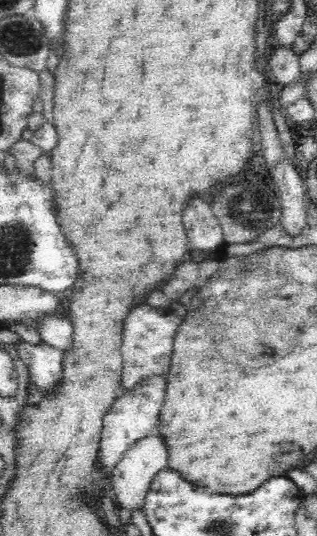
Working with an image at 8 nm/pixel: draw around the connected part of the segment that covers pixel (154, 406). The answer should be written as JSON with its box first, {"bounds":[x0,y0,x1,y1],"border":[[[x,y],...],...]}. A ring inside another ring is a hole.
{"bounds":[100,374,167,476],"border":[[[152,374],[139,379],[130,389],[121,389],[117,400],[113,402],[111,410],[104,419],[102,433],[100,462],[101,469],[110,476],[113,468],[123,458],[123,454],[130,450],[142,438],[158,436],[159,412],[165,402],[167,392],[167,377],[164,374]]]}

